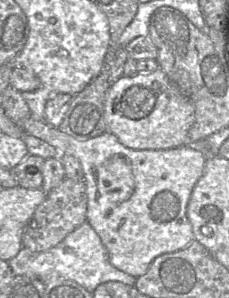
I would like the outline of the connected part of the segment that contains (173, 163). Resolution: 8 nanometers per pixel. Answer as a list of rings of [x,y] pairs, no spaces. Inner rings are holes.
[[[32,114],[22,122],[21,128],[24,135],[44,140],[61,155],[73,155],[79,160],[86,185],[87,221],[107,249],[110,263],[117,269],[138,278],[147,272],[156,257],[184,249],[194,240],[187,217],[187,205],[193,187],[205,167],[207,157],[204,152],[187,146],[164,150],[134,150],[124,146],[109,131],[88,140],[78,140],[52,127],[44,119],[35,119]]]

